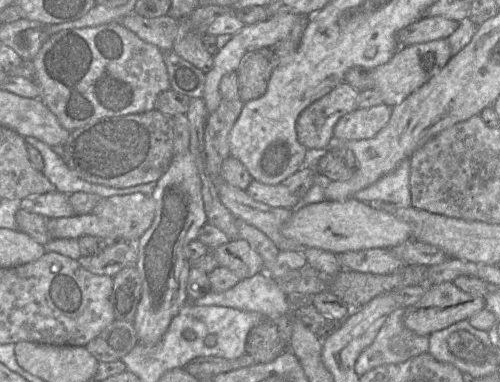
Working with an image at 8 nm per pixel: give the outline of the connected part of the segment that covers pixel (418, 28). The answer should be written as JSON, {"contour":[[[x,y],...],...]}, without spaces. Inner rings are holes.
{"contour":[[[422,16],[398,31],[396,39],[400,47],[447,39],[459,25],[460,22],[445,17]]]}

